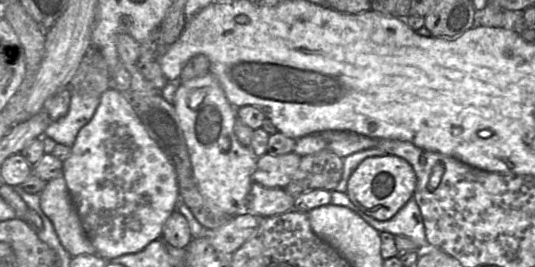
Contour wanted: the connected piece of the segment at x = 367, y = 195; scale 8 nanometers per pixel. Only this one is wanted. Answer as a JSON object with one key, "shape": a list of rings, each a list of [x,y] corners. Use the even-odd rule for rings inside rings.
{"shape":[[[395,155],[368,157],[361,161],[348,179],[346,194],[351,202],[379,221],[391,219],[413,197],[416,175],[412,166]]]}

